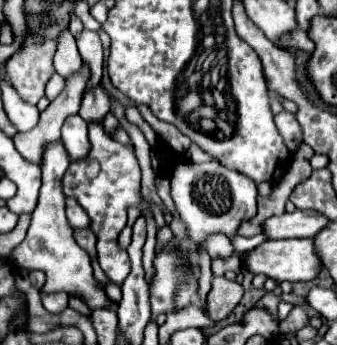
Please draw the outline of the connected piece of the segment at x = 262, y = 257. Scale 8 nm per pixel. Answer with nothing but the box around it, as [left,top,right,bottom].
[242,239,320,283]

